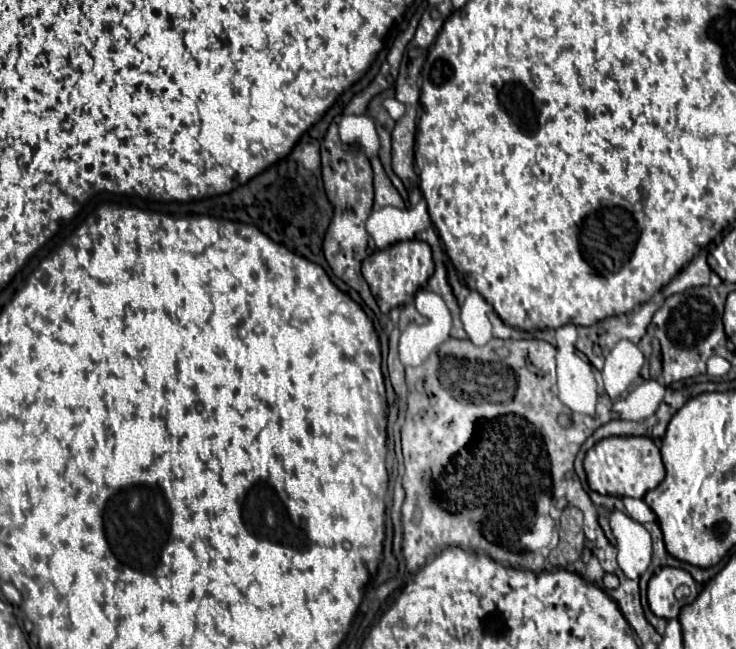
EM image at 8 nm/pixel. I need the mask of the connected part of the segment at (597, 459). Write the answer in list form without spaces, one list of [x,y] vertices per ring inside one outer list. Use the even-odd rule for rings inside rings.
[[[608,437],[596,443],[584,457],[584,471],[592,491],[600,495],[618,495],[642,499],[664,479],[660,449],[652,439],[644,437]]]

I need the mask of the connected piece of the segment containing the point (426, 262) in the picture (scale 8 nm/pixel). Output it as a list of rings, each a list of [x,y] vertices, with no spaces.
[[[418,239],[402,241],[392,247],[386,247],[382,251],[374,251],[362,263],[362,275],[364,275],[366,283],[370,285],[370,291],[376,297],[382,313],[388,313],[392,307],[398,307],[398,305],[406,303],[408,299],[412,299],[414,293],[426,285],[426,281],[432,273],[434,273],[432,251],[430,251],[428,243],[418,241]]]

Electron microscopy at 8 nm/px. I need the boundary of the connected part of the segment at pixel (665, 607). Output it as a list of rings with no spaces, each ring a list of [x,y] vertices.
[[[662,567],[660,571],[656,571],[652,575],[652,579],[648,583],[648,605],[650,605],[650,609],[654,611],[656,617],[662,617],[662,619],[678,617],[678,613],[684,607],[684,603],[674,597],[674,591],[680,585],[690,587],[692,597],[696,597],[698,583],[684,569]]]

